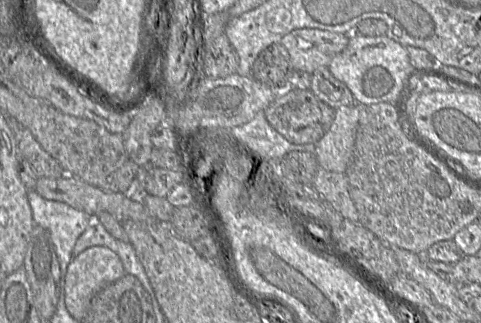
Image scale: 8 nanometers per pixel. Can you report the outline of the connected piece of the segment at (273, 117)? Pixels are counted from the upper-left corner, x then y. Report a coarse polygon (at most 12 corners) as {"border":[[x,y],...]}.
{"border":[[287,88],[265,108],[293,144],[316,144],[335,109],[313,92]]}

